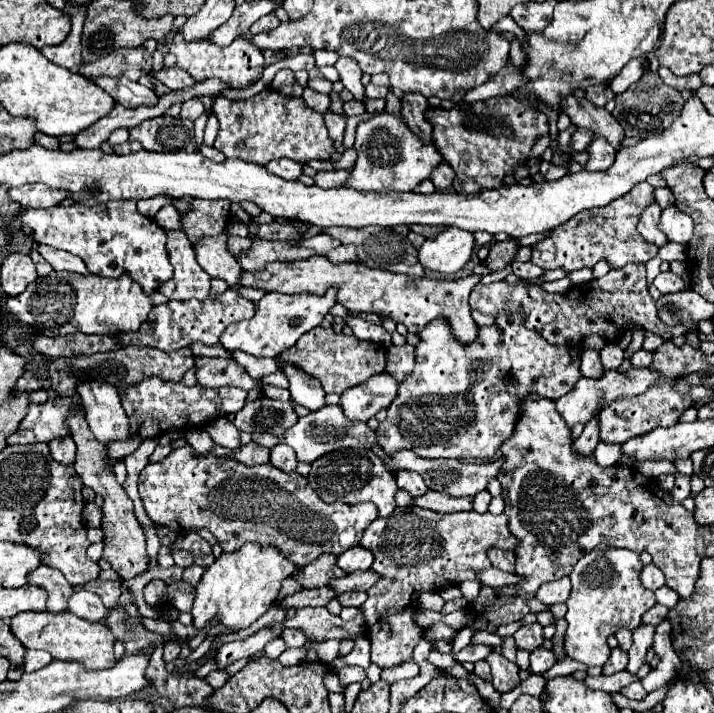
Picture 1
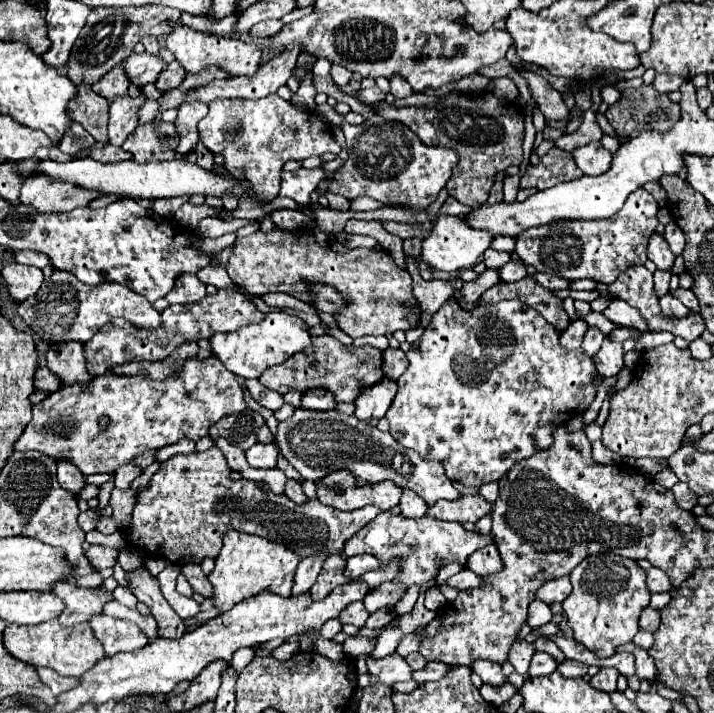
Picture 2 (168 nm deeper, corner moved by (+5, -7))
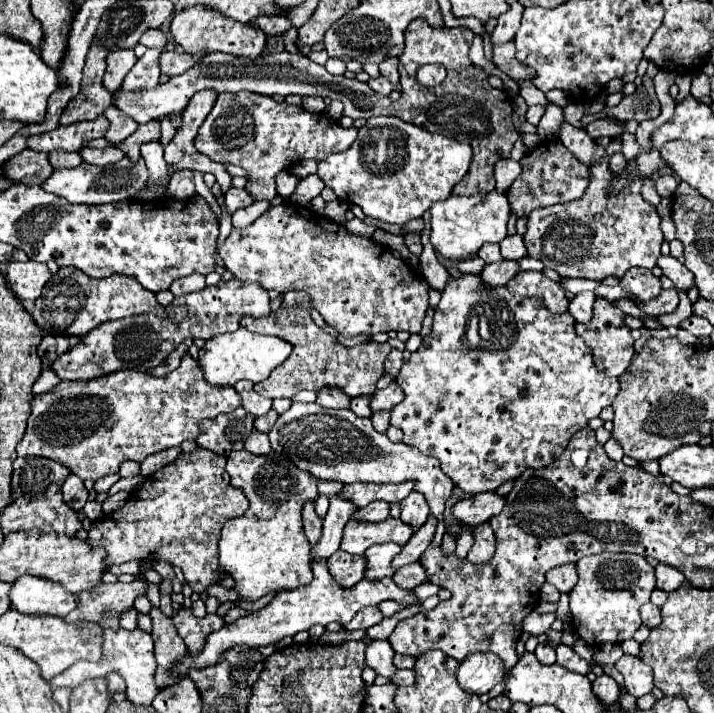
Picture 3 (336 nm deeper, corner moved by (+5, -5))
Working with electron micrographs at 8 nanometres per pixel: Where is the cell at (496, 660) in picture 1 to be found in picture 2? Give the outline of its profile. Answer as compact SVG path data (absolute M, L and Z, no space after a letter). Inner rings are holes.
M476 660L472 664L472 670L482 678L482 682L492 686L502 686L506 682L506 676L502 674L502 666L492 660Z

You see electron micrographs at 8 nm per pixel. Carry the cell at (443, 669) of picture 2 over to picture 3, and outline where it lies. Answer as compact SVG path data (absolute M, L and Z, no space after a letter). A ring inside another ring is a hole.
M398 670L390 676L390 682L396 686L412 686L414 684L414 670Z

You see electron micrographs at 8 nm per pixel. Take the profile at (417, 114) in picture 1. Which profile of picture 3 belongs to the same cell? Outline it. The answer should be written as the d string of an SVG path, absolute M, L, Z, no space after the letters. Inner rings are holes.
M390 58L380 64L380 74L386 76L392 84L398 84L398 58Z

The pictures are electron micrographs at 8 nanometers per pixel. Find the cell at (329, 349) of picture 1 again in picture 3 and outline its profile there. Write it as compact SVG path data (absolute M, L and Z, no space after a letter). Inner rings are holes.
M278 308L270 312L268 317L254 320L252 316L244 316L242 326L250 332L278 336L292 344L292 354L288 360L278 366L268 380L262 380L254 386L254 390L266 398L292 398L300 390L322 390L326 386L340 388L348 396L366 396L376 392L376 382L384 374L384 360L390 352L390 344L364 342L352 348L342 346L334 336L316 326L306 308Z

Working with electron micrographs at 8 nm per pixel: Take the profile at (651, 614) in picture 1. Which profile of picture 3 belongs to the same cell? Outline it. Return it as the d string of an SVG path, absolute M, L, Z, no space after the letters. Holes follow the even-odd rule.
M648 602L648 604L644 604L644 606L640 608L640 616L642 616L642 624L646 624L648 628L656 628L656 626L662 622L662 618L660 618L660 608L654 606L652 602Z

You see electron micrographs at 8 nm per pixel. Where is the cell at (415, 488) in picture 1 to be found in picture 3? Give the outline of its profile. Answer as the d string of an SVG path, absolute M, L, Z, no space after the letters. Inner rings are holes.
M410 492L398 506L402 510L400 520L404 520L404 524L412 524L414 530L418 530L430 514L428 504L426 504L424 496L420 496L420 492Z

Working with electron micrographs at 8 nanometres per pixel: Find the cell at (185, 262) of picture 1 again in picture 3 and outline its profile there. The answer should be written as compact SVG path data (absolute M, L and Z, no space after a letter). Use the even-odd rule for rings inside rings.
M192 274L192 276L186 276L186 278L180 278L176 280L172 286L170 286L170 292L174 296L186 296L186 294L192 294L192 292L200 292L206 288L206 282L204 282L204 276L202 274Z

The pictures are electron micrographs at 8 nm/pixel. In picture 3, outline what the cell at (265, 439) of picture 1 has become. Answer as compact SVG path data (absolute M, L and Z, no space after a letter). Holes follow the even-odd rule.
M270 408L264 416L258 416L258 418L254 420L254 426L256 426L258 430L262 430L262 432L270 432L272 426L274 426L274 422L276 422L276 418L278 418L278 412L276 412L274 408Z

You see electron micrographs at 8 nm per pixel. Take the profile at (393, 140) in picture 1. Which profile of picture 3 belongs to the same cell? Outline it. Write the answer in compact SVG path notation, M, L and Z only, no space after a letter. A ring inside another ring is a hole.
M378 116L370 118L366 126L360 128L356 144L340 154L332 154L328 160L318 164L318 176L324 180L334 194L346 202L356 204L370 218L390 222L390 224L406 224L408 220L422 218L422 214L436 200L446 200L452 194L452 188L464 178L468 172L468 164L472 160L472 146L468 142L458 142L444 134L432 134L424 128L416 128L416 124L408 124L396 116Z

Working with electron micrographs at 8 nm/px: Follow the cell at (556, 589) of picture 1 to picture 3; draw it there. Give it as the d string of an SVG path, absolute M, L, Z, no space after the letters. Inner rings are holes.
M564 564L560 568L552 568L546 574L546 582L554 584L560 592L570 592L576 584L578 576L576 576L576 566L574 564Z

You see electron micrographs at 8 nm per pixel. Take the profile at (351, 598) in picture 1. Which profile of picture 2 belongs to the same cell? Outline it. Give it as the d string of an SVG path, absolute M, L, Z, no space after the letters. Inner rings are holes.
M354 602L352 606L348 606L348 610L344 610L344 614L340 614L342 624L354 624L359 629L364 626L366 620L368 620L368 612L362 602Z

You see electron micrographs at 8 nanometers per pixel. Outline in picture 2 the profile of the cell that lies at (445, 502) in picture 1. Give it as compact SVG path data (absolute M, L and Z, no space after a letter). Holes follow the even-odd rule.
M462 496L458 500L440 500L428 508L428 516L436 520L454 520L454 522L478 522L484 514L492 510L482 496Z

